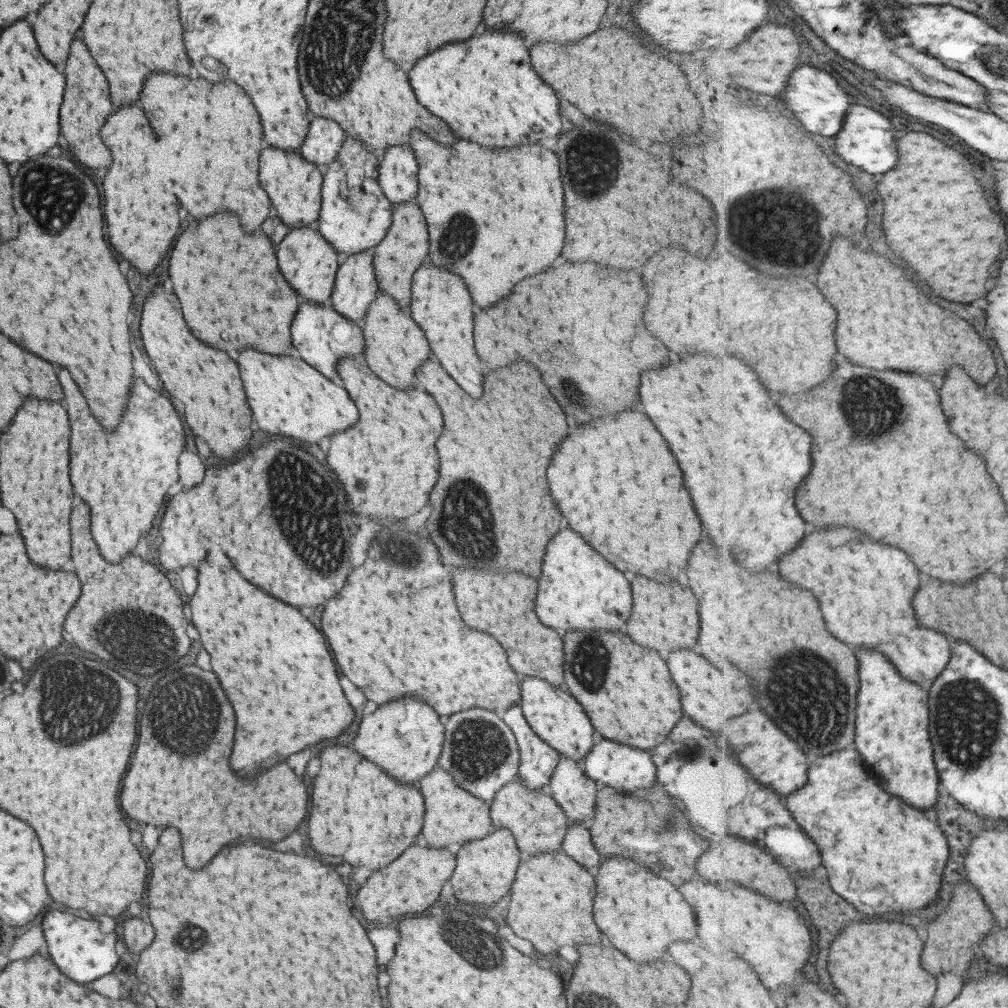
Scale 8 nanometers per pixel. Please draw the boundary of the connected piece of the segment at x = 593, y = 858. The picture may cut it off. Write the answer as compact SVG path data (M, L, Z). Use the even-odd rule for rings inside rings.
M582 822L569 824L561 846L561 851L566 852L576 862L580 862L580 866L584 866L586 870L596 868L602 863L602 856L593 845L588 826Z

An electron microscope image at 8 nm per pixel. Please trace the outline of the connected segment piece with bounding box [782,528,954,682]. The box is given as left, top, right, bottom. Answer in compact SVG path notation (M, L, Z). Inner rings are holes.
M838 528L838 530L824 530L808 536L804 540L804 546L796 550L796 554L790 554L782 562L782 574L790 582L796 582L802 588L810 588L824 606L824 616L828 618L828 626L832 626L832 634L836 634L840 640L852 644L854 648L874 648L892 658L896 662L898 670L908 680L932 680L940 674L945 674L953 659L952 645L940 630L928 630L922 628L916 610L914 600L920 590L920 570L916 562L900 548L886 546L874 542L870 536L860 534L854 528Z

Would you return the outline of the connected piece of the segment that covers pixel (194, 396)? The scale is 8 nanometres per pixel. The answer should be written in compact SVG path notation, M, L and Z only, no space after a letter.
M156 288L154 296L146 298L140 332L164 388L184 404L184 420L194 436L202 438L212 454L234 460L252 438L252 412L244 396L236 362L230 360L228 354L212 350L196 340L184 324L178 298L162 288Z

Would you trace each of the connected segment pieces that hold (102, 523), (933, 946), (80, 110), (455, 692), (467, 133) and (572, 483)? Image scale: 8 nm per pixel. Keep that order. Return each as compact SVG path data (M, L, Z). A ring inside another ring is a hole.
M68 370L60 372L60 382L64 386L64 398L68 404L68 416L72 426L72 442L70 442L70 480L74 486L74 492L90 506L92 514L92 536L106 558L106 562L120 562L128 552L136 548L142 536L146 536L164 508L166 494L170 486L178 482L178 456L184 448L184 426L178 418L174 406L168 402L168 398L160 396L152 388L148 388L144 382L134 382L134 390L128 398L128 410L124 414L124 422L120 422L120 428L116 428L116 434L104 432L104 428L96 422L96 418L90 414L84 396L80 394L78 386L72 382L72 376Z
M969 878L960 882L946 916L942 916L938 922L932 922L927 929L928 939L924 944L924 969L931 974L958 970L961 976L968 970L974 958L974 946L981 945L996 926L995 914L984 900L983 894Z
M80 38L72 42L72 54L64 70L66 70L66 92L64 92L64 102L60 108L62 136L66 138L70 152L74 154L74 160L78 160L80 164L88 168L98 168L98 170L108 168L112 164L112 156L100 138L100 128L104 126L106 118L112 114L112 102L110 102L106 76L96 66L94 58L88 54L88 48Z
M400 524L392 528L386 528L388 532L388 542L386 542L386 548L388 548L388 560L390 564L396 564L396 566L404 566L404 568L380 568L380 534L378 534L378 540L372 542L372 548L368 550L368 558L364 562L364 566L356 568L350 576L348 576L348 582L344 584L342 592L336 594L336 598L330 598L326 604L324 604L324 614L322 614L322 632L328 634L326 640L332 648L332 654L334 654L334 660L336 664L340 666L340 670L366 694L368 700L376 702L376 704L386 704L390 700L396 700L396 698L404 698L404 696L416 696L418 700L426 702L428 706L432 706L440 716L452 716L457 712L463 710L470 710L472 708L480 708L491 710L495 712L499 717L504 712L510 709L510 706L520 702L521 700L521 687L520 681L516 677L516 673L512 670L510 663L507 659L507 654L501 644L498 644L490 634L482 634L482 632L474 632L470 630L460 614L458 614L458 608L456 608L456 602L454 602L454 594L452 594L452 582L450 582L450 574L446 572L446 568L440 568L440 554L436 550L436 546L430 542L428 536L420 536L420 534L412 534L404 528L396 530Z
M484 32L470 38L468 42L448 44L434 54L424 56L410 70L410 84L418 102L428 108L434 116L444 120L456 136L472 140L490 148L506 148L532 144L542 138L558 138L562 132L562 120L558 116L558 98L554 90L544 84L530 66L528 48L522 36L514 32Z
M636 410L596 420L568 434L548 466L548 482L568 526L622 572L640 574L656 582L672 582L688 564L688 556L700 540L700 520L684 488L682 472L660 432L648 422L648 416Z

